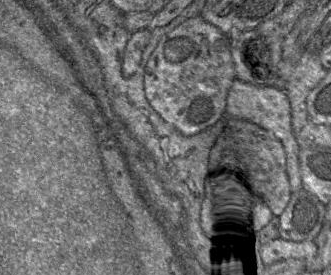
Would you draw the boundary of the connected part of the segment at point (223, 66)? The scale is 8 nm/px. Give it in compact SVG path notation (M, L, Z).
M196 16L159 40L145 68L144 90L150 106L166 123L185 136L193 136L224 117L227 94L235 79L230 37Z

